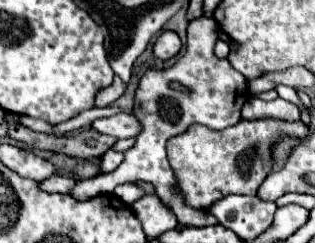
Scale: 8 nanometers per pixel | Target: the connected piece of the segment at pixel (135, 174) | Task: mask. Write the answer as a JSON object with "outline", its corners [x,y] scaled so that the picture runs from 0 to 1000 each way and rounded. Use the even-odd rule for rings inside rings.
{"outline":[[[635,66],[597,99],[597,189],[584,230],[527,288],[463,288],[457,313],[438,337],[432,387],[425,387],[425,444],[419,469],[438,486],[451,535],[425,568],[425,601],[394,626],[387,675],[356,716],[317,716],[279,741],[260,741],[260,757],[241,757],[241,774],[222,790],[229,807],[292,815],[311,798],[356,798],[375,757],[394,749],[483,749],[495,774],[495,798],[508,823],[546,856],[565,914],[590,930],[673,930],[692,922],[692,905],[667,872],[610,872],[610,856],[584,848],[578,815],[546,790],[552,757],[552,708],[527,650],[527,584],[533,568],[578,551],[603,510],[654,510],[673,535],[711,535],[762,494],[762,444],[787,412],[787,329],[762,296],[737,280],[724,239],[692,239],[679,222],[679,181],[692,165],[686,82],[660,66]],[[546,329],[565,329],[584,346],[603,387],[578,387],[546,370],[533,346]]]}

